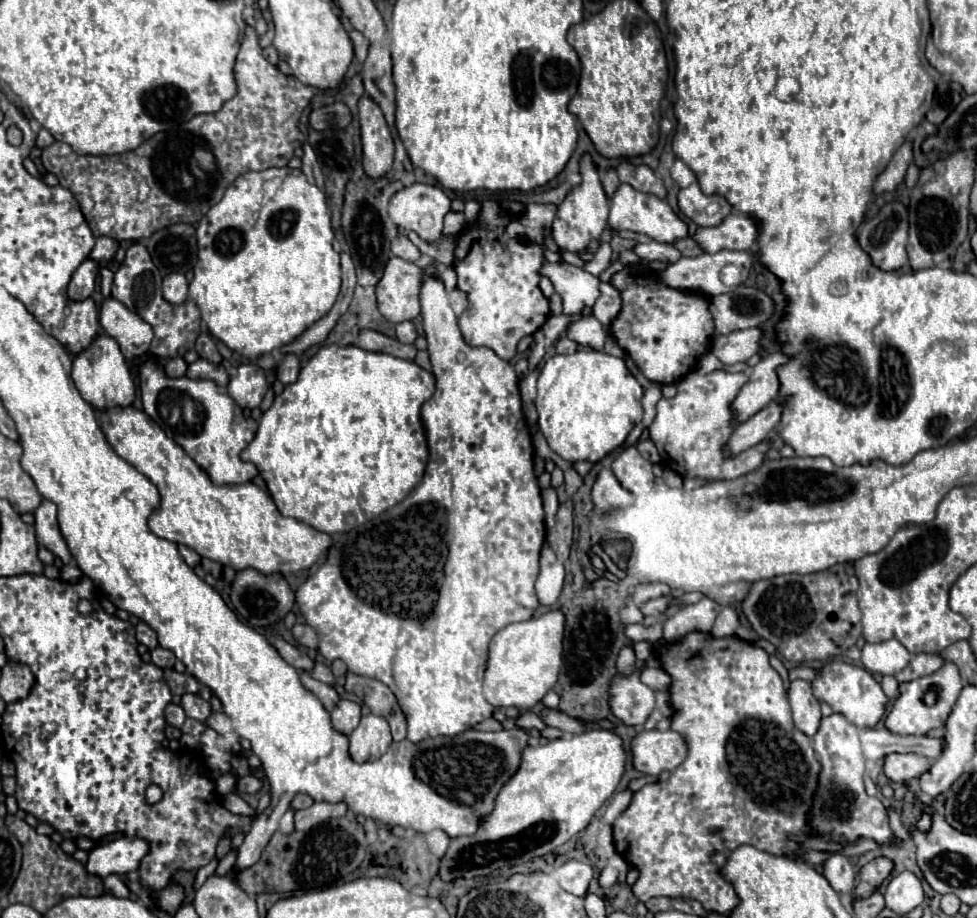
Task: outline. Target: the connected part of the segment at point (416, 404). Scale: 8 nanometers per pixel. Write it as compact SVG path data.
M327 345L321 347L311 359L309 363L301 369L301 375L297 379L297 383L287 385L285 391L281 395L275 397L271 409L267 413L263 413L263 419L259 423L259 431L255 435L255 439L243 449L241 459L243 461L251 461L257 465L261 477L267 481L271 499L275 501L277 509L281 511L281 515L285 517L293 517L317 531L323 533L345 533L357 525L363 525L365 521L381 515L383 511L391 509L393 505L397 505L399 501L403 501L407 497L407 493L423 479L425 473L425 465L429 459L429 449L427 449L427 437L425 437L425 429L421 423L421 405L431 399L435 391L435 383L433 383L433 373L425 371L423 367L419 367L413 361L407 359L399 359L387 353L369 353L363 351L359 347L337 347L337 345Z

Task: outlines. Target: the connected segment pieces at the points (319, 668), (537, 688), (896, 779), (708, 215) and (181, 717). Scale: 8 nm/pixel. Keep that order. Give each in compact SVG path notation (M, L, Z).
M315 663L315 667L311 669L311 675L313 675L317 681L323 681L323 683L327 683L327 685L331 685L331 683L335 681L331 669L329 669L325 663Z
M549 609L539 617L531 617L529 621L503 627L489 645L489 663L483 681L485 699L499 709L533 709L557 683L563 653L563 631L565 615L559 609Z
M891 753L885 757L885 775L891 783L907 783L925 773L925 769L929 769L929 761L915 753Z
M697 183L681 189L677 201L679 211L699 227L719 225L731 213L731 205L721 195L705 195Z
M169 703L167 709L165 709L165 719L167 719L169 725L173 725L173 727L181 727L183 721L185 721L185 711L181 709L181 705Z

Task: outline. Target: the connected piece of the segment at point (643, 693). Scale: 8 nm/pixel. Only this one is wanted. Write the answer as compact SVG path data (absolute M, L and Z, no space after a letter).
M641 667L631 675L617 673L609 685L611 713L629 727L643 727L651 711L655 709L655 691L639 679Z

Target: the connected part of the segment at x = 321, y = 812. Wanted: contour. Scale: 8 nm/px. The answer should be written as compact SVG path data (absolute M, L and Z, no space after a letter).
M313 803L309 809L295 811L295 829L297 831L309 831L311 827L333 819L333 817L343 817L347 813L347 803Z

